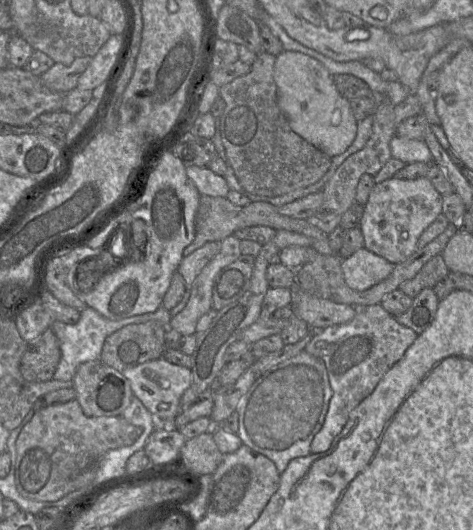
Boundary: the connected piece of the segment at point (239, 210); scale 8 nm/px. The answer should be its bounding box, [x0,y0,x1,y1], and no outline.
[183,195,335,257]

